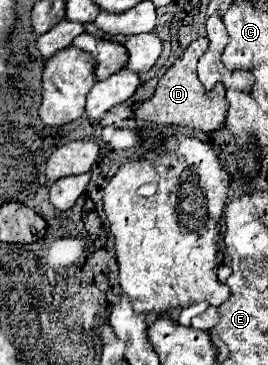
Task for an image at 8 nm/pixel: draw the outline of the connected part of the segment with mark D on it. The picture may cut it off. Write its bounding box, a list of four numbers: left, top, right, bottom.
[136,38,228,134]

